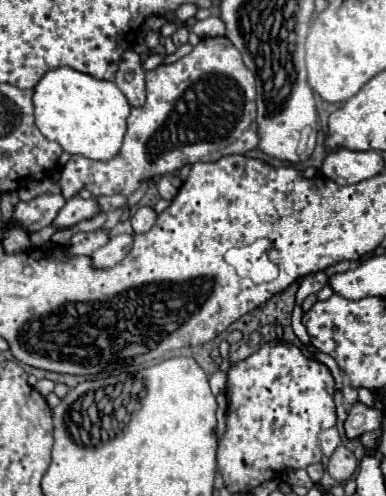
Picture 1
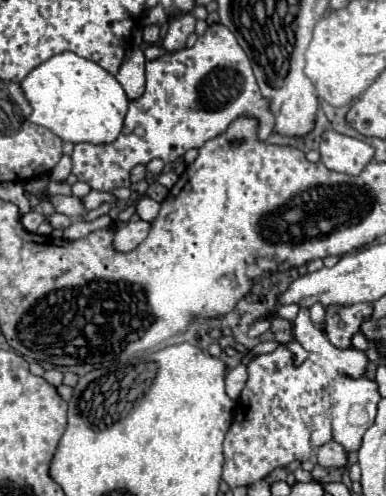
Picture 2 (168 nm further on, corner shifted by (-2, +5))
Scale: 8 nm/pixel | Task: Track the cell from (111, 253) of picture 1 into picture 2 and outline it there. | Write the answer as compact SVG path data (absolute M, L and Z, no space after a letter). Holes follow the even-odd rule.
M130 220L124 226L116 228L114 234L114 248L120 252L134 250L150 232L150 222L144 220Z

